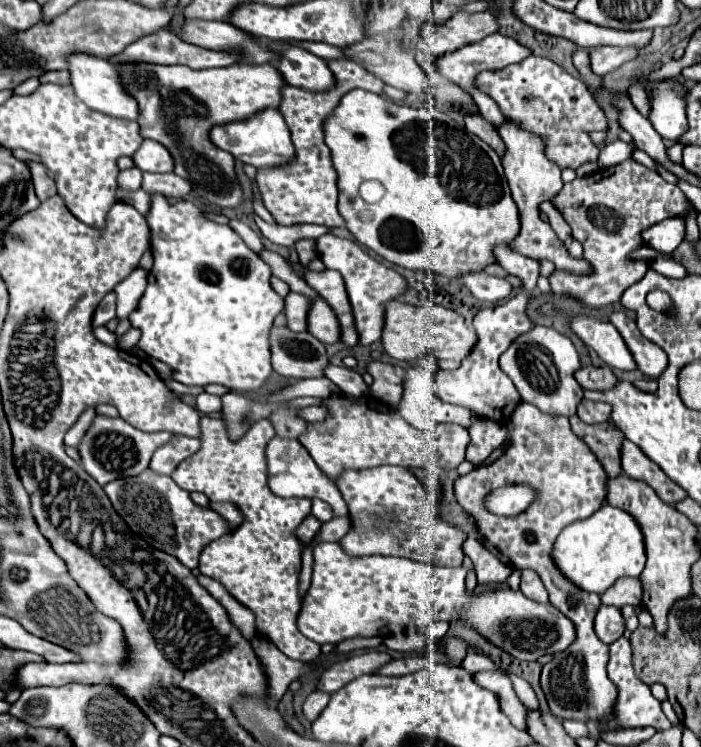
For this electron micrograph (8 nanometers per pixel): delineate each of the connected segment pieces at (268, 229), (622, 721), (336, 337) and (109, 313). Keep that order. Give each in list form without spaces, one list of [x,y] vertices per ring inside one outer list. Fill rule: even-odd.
[[[254,217],[254,219],[266,239],[270,239],[276,245],[286,245],[286,247],[292,247],[300,239],[318,239],[320,235],[324,235],[328,231],[328,227],[322,227],[322,225],[304,223],[304,225],[284,227],[284,225],[270,225],[270,223],[262,221],[260,217]]]
[[[620,637],[610,645],[610,661],[608,661],[608,677],[610,681],[618,687],[618,697],[612,707],[612,713],[600,719],[602,729],[618,729],[618,727],[644,727],[652,725],[657,731],[663,731],[670,728],[670,721],[664,715],[660,701],[654,699],[650,693],[650,687],[642,683],[632,669],[632,645],[628,637]]]
[[[316,299],[308,313],[308,331],[322,343],[340,343],[340,325],[336,313],[324,299]]]
[[[108,293],[102,303],[98,305],[96,313],[94,313],[94,319],[92,319],[92,325],[94,327],[100,327],[100,325],[106,325],[110,319],[116,317],[116,293]]]

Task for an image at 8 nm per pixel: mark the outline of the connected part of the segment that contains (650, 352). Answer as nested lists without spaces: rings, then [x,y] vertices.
[[[612,313],[610,315],[610,321],[612,325],[620,331],[622,339],[626,341],[628,349],[632,351],[634,359],[636,359],[636,365],[638,369],[650,377],[650,379],[658,379],[666,367],[668,367],[668,357],[666,353],[656,345],[656,343],[650,343],[642,337],[642,333],[638,331],[634,319],[630,319],[626,313]]]

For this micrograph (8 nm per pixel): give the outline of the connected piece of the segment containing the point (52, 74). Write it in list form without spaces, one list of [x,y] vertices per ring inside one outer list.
[[[46,71],[46,73],[40,77],[40,83],[66,85],[66,83],[70,83],[70,73],[68,73],[68,71]]]

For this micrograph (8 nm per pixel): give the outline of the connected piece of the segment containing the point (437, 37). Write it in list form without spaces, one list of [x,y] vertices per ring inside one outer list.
[[[454,13],[446,23],[424,27],[424,37],[416,45],[416,61],[430,75],[436,75],[436,57],[464,47],[468,43],[480,41],[490,33],[496,33],[498,25],[492,13]]]

